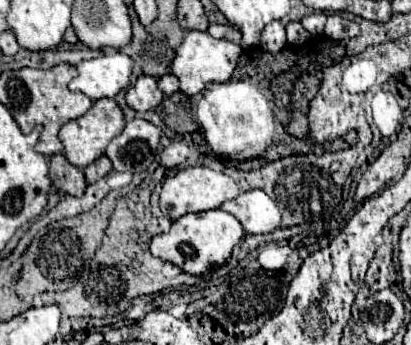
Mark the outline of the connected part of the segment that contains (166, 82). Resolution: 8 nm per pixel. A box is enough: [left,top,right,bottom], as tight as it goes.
[158,74,180,96]

